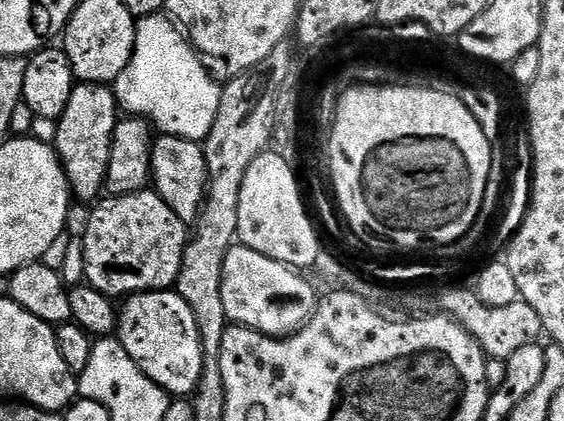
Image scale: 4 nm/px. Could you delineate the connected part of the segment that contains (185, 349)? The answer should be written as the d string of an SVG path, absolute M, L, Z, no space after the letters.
M177 290L136 292L125 297L118 313L116 339L128 354L160 386L174 398L190 398L202 380L204 358L202 339L192 306L180 298Z

